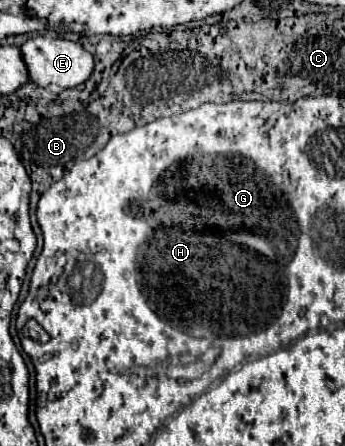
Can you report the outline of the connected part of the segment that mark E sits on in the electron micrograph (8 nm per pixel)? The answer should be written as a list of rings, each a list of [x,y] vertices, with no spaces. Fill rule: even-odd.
[[[36,36],[26,40],[20,46],[22,60],[28,70],[28,78],[46,88],[50,84],[56,84],[60,88],[74,88],[82,82],[86,82],[94,70],[94,58],[90,52],[82,48],[82,44],[72,42],[72,40],[62,40],[62,38],[52,38],[52,36]]]

